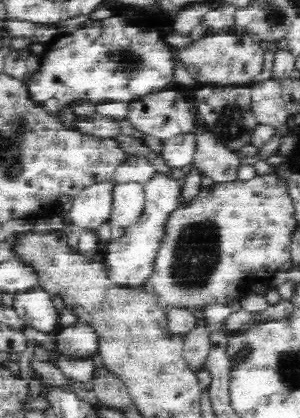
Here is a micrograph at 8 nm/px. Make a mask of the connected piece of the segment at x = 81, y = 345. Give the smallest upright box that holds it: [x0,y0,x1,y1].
[58,319,100,358]

